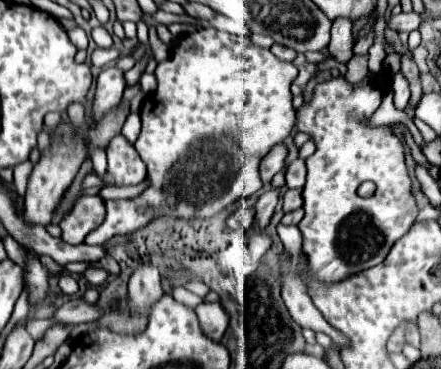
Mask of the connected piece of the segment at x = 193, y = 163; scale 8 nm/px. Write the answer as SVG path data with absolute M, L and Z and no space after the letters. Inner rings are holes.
M243 27L239 35L217 29L199 29L177 37L171 55L155 69L157 89L143 99L141 133L135 149L147 165L147 189L133 199L107 201L107 217L103 225L89 233L87 245L105 245L115 235L131 235L157 217L207 219L227 205L245 199L261 189L259 161L275 143L281 143L295 125L293 95L289 91L297 69L293 63L277 59L269 49L251 43L250 31ZM235 181L241 181L239 195L229 195Z

